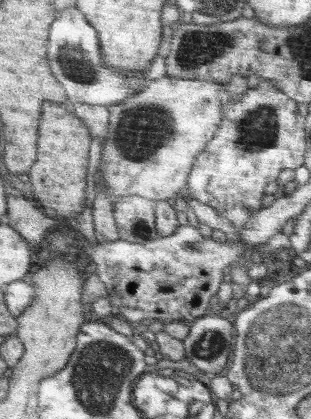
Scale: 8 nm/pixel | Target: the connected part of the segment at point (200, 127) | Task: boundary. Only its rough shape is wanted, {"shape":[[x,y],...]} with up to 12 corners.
{"shape":[[165,76],[108,108],[113,204],[185,188],[223,84]]}

